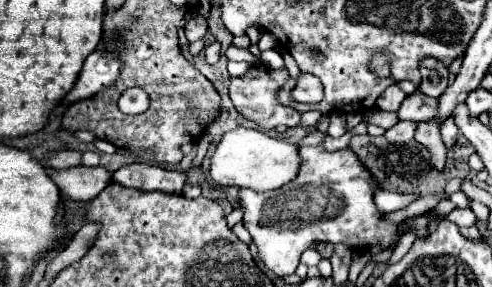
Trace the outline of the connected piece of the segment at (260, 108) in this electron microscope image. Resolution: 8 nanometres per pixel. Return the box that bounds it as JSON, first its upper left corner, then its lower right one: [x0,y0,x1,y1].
[230,63,300,129]

